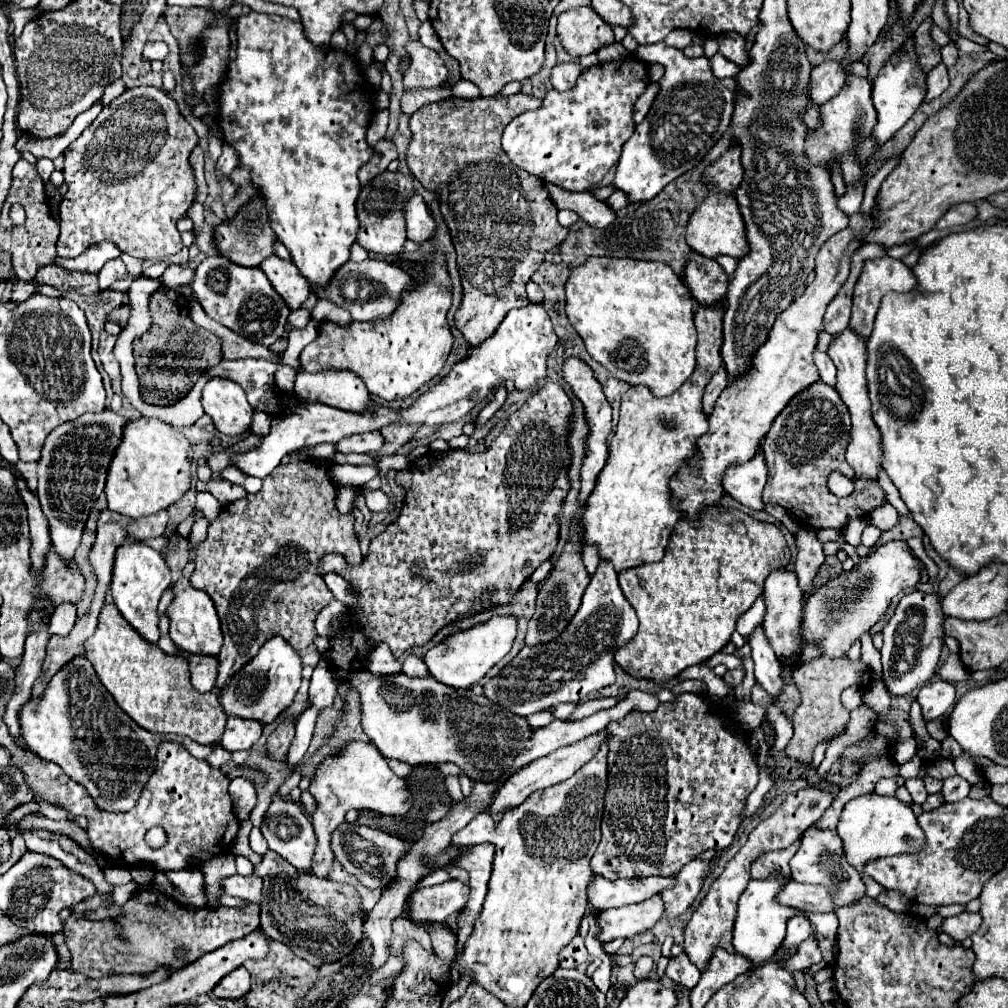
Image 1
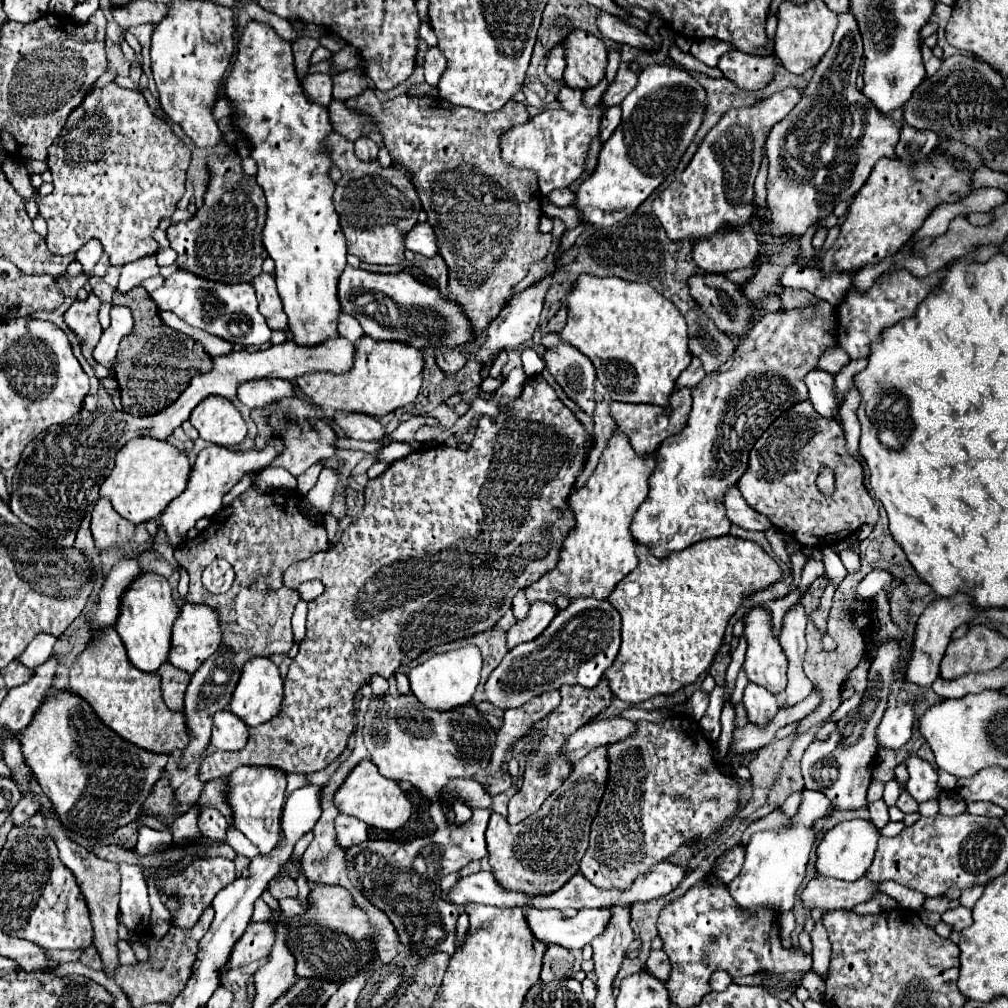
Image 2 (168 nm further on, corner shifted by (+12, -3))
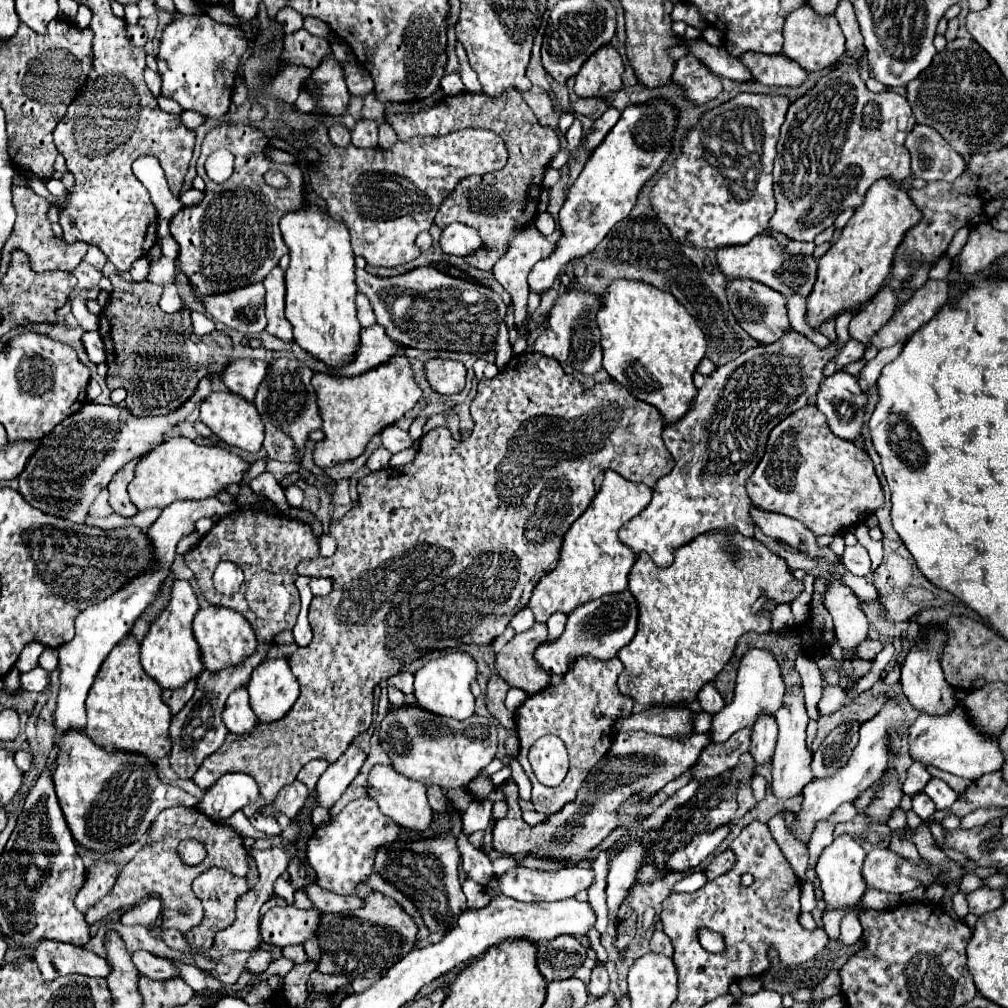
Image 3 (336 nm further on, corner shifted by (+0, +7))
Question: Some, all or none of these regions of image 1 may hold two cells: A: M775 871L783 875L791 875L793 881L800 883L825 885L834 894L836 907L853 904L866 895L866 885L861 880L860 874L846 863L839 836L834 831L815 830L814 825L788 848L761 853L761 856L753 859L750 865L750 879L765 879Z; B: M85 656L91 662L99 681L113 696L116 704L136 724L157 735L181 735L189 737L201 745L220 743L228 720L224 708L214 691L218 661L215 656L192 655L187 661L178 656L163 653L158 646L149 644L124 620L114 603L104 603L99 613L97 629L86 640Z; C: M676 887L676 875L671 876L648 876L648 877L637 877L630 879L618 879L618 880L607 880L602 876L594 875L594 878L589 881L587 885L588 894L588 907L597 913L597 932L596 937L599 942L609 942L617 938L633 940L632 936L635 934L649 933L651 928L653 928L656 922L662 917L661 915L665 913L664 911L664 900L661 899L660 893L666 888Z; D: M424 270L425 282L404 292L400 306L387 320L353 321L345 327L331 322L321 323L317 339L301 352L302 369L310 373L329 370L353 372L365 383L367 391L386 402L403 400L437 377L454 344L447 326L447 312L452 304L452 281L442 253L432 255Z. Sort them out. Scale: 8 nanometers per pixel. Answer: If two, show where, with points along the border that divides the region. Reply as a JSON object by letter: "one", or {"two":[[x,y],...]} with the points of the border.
{"A":{"two":[[802,838],[798,848],[789,860],[789,872],[791,874]]},"B":{"two":[[186,661],[190,683],[199,692],[213,691]]},"C":{"two":[[659,894],[656,893],[639,903],[608,907],[596,912]]},"D":"one"}

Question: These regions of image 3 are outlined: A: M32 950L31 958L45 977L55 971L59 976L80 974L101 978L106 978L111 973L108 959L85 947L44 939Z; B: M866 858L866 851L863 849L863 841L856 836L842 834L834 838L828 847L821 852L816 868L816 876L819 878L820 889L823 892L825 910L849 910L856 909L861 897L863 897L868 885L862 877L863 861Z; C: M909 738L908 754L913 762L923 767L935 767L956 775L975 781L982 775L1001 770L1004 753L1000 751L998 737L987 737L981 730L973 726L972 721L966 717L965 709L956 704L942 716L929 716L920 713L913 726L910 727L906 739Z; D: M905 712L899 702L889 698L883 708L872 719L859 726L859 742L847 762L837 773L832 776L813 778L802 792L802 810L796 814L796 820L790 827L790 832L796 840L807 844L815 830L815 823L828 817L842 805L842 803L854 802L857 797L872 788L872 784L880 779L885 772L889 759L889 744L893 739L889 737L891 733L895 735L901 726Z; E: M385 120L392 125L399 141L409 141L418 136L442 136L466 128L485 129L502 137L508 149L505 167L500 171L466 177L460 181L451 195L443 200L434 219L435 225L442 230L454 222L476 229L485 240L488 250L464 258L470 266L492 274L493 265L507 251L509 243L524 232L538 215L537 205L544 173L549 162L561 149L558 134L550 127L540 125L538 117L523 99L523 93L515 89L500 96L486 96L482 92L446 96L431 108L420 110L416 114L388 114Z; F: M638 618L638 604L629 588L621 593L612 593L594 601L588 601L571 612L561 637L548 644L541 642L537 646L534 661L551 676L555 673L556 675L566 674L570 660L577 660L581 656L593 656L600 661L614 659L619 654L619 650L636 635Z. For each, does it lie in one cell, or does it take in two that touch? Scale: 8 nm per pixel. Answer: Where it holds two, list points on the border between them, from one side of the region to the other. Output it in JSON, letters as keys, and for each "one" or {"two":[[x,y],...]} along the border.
{"A":"one","B":"one","C":"one","D":"one","E":"one","F":"one"}

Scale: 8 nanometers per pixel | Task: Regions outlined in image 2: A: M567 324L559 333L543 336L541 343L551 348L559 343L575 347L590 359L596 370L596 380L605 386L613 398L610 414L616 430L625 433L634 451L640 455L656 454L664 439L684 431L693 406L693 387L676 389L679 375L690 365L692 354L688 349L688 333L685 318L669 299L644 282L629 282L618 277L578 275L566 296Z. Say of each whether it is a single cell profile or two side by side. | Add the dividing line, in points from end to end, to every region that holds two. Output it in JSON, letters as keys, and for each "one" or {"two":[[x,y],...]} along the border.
{"A":{"two":[[676,389],[668,397],[665,406],[652,403],[614,401]]}}

